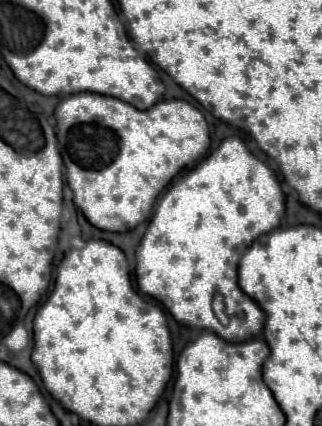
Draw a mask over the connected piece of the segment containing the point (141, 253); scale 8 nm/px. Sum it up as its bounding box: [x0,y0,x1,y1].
[136,138,286,340]

